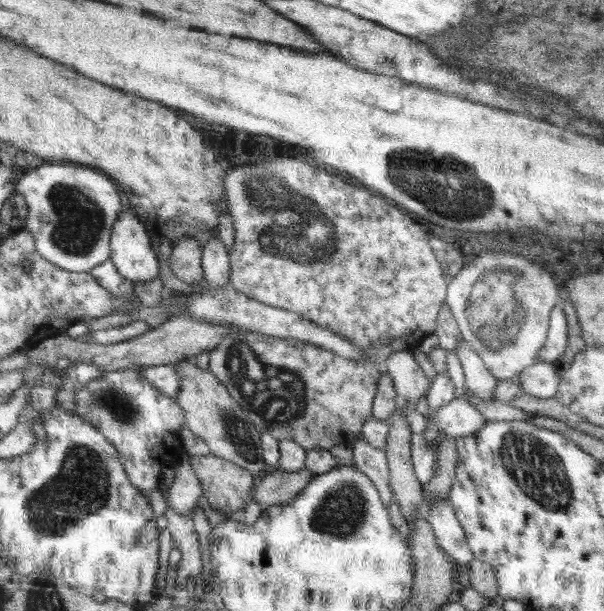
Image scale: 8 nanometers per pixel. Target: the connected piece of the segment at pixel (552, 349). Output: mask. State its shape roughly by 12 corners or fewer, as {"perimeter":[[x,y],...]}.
{"perimeter":[[561,304],[549,318],[546,342],[537,360],[557,362],[566,348],[568,327]]}

